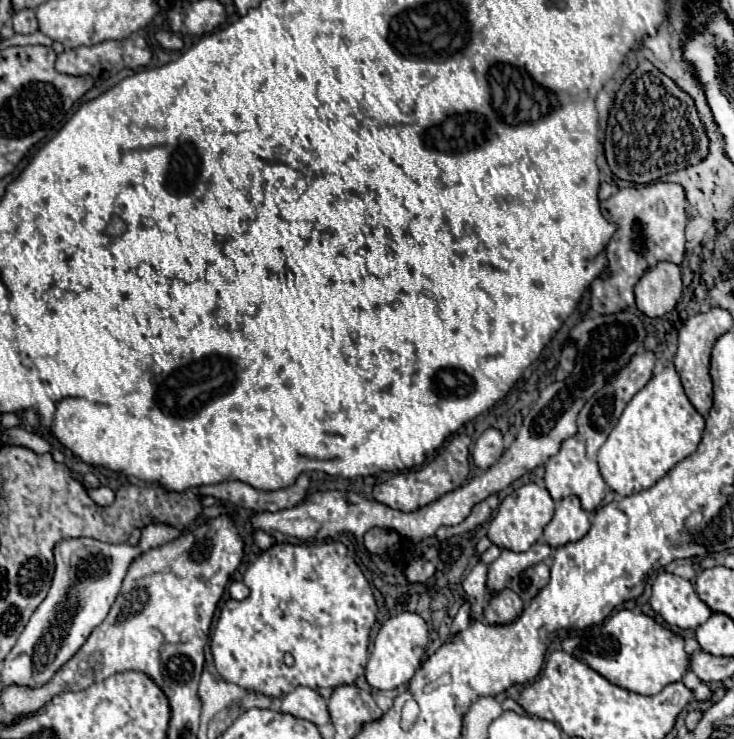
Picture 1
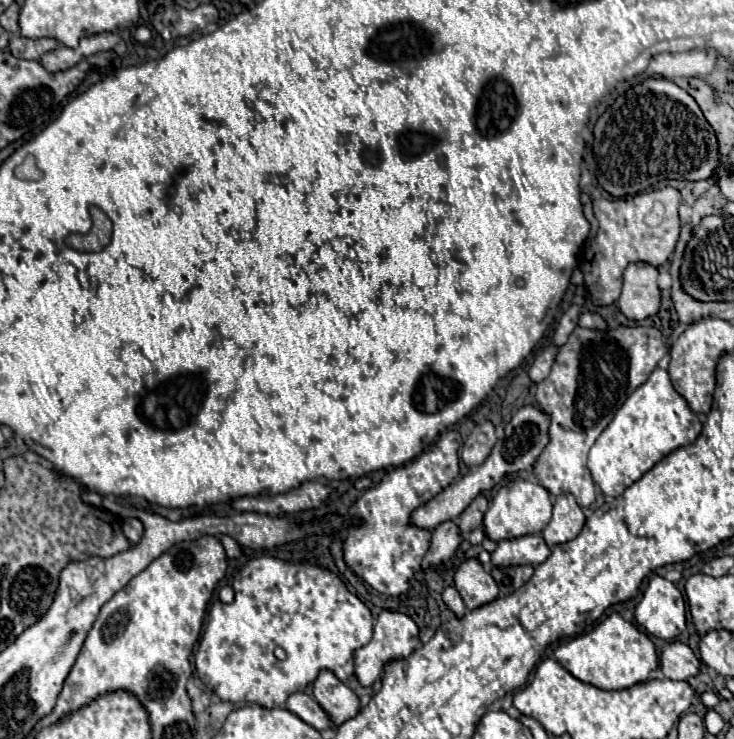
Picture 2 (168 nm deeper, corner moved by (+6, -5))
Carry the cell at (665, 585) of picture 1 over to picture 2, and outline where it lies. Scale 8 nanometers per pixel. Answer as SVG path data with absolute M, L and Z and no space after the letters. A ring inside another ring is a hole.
M652 575L634 617L654 637L674 639L686 629L684 596L668 579Z

